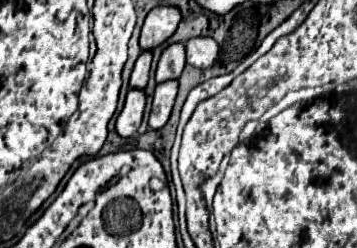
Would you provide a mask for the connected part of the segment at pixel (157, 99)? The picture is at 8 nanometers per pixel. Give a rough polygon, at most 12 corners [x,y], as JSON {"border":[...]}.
{"border":[[177,81],[157,85],[149,127],[157,131],[169,121]]}

